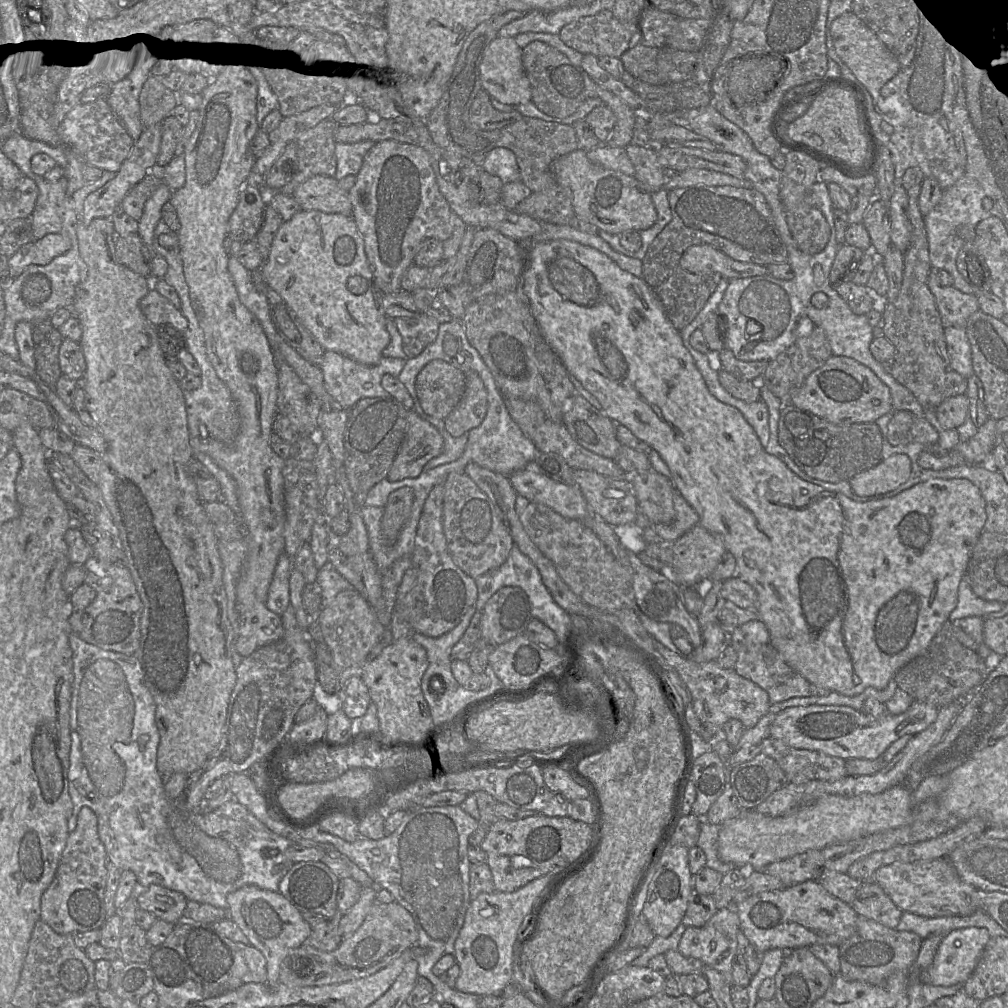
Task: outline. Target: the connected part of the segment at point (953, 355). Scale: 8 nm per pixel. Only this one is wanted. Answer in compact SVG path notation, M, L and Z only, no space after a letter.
M947 327L944 329L951 368L964 378L974 374L972 352L965 328Z

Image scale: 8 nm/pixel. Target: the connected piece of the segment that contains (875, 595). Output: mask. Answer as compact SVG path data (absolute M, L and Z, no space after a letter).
M566 239L539 242L534 244L531 248L527 248L526 264L521 277L523 281L523 292L528 298L528 304L530 306L532 315L535 318L538 328L546 343L559 357L569 375L574 376L582 384L582 386L599 401L602 406L601 411L605 416L610 418L616 424L621 424L628 428L638 439L647 443L653 450L659 453L659 455L667 464L671 472L671 480L676 491L678 491L682 495L682 497L693 507L693 509L698 514L699 524L708 531L718 535L722 539L726 551L730 552L736 560L735 575L750 584L755 589L758 597L756 611L758 613L759 620L764 622L764 624L766 625L773 647L776 649L780 657L795 672L803 676L808 682L814 685L817 691L837 692L845 696L856 696L862 693L868 687L873 687L876 689L886 688L889 681L895 676L896 672L901 667L903 667L906 663L915 658L918 654L920 654L929 646L930 642L936 636L943 624L946 621L950 621L950 613L955 609L958 604L958 588L960 582L966 574L973 549L984 531L984 526L987 520L986 503L977 486L975 486L971 481L967 479L929 479L927 481L920 482L912 486L911 488L901 492L900 494L894 497L867 502L857 502L851 500L850 498L839 492L831 492L825 490L820 486L806 482L805 480L799 478L795 473L793 473L780 459L768 454L765 451L765 448L761 445L754 429L746 421L746 419L738 409L720 402L709 392L706 383L701 373L697 369L691 354L683 345L683 340L680 331L678 331L674 327L672 322L669 320L661 301L659 300L653 289L643 279L643 277L636 277L635 275L623 270L610 257L595 248L585 246L580 243Z

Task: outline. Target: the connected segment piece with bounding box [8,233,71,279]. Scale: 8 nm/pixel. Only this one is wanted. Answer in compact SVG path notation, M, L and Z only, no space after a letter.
M60 233L48 234L28 243L8 259L8 275L14 279L30 265L46 265L71 248L71 240Z

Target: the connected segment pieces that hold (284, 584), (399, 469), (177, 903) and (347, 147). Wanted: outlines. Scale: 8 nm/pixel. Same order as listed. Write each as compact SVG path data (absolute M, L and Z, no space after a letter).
M283 553L278 559L268 591L266 607L280 617L290 606L289 579L292 568L291 559Z
M409 410L407 431L387 479L397 482L418 477L425 464L442 453L443 446L444 440L440 431L414 410Z
M151 884L136 891L138 907L154 914L157 919L177 924L183 916L188 899L181 892Z
M365 140L356 143L336 143L336 173L333 176L341 180L348 175L357 175L362 167L363 159L375 142Z

